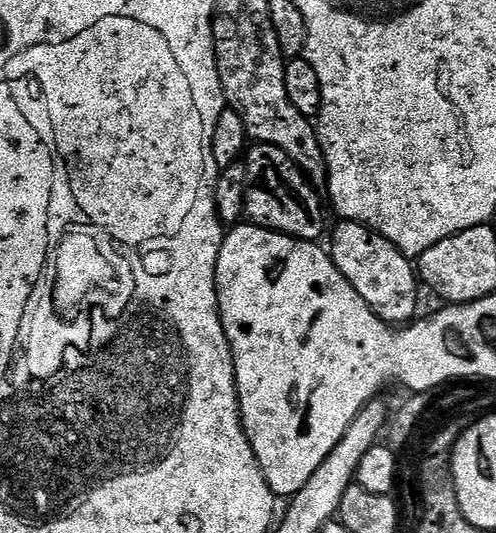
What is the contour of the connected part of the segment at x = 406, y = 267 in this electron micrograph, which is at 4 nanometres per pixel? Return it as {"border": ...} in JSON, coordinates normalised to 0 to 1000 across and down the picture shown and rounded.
{"border":[[[702,415],[681,417],[671,433],[671,458],[661,458],[659,469],[671,480],[671,495],[708,527],[708,542],[740,565],[740,572],[774,606],[786,610],[817,610],[843,589],[841,538],[845,518],[835,495],[780,445],[756,437],[728,418]]]}

